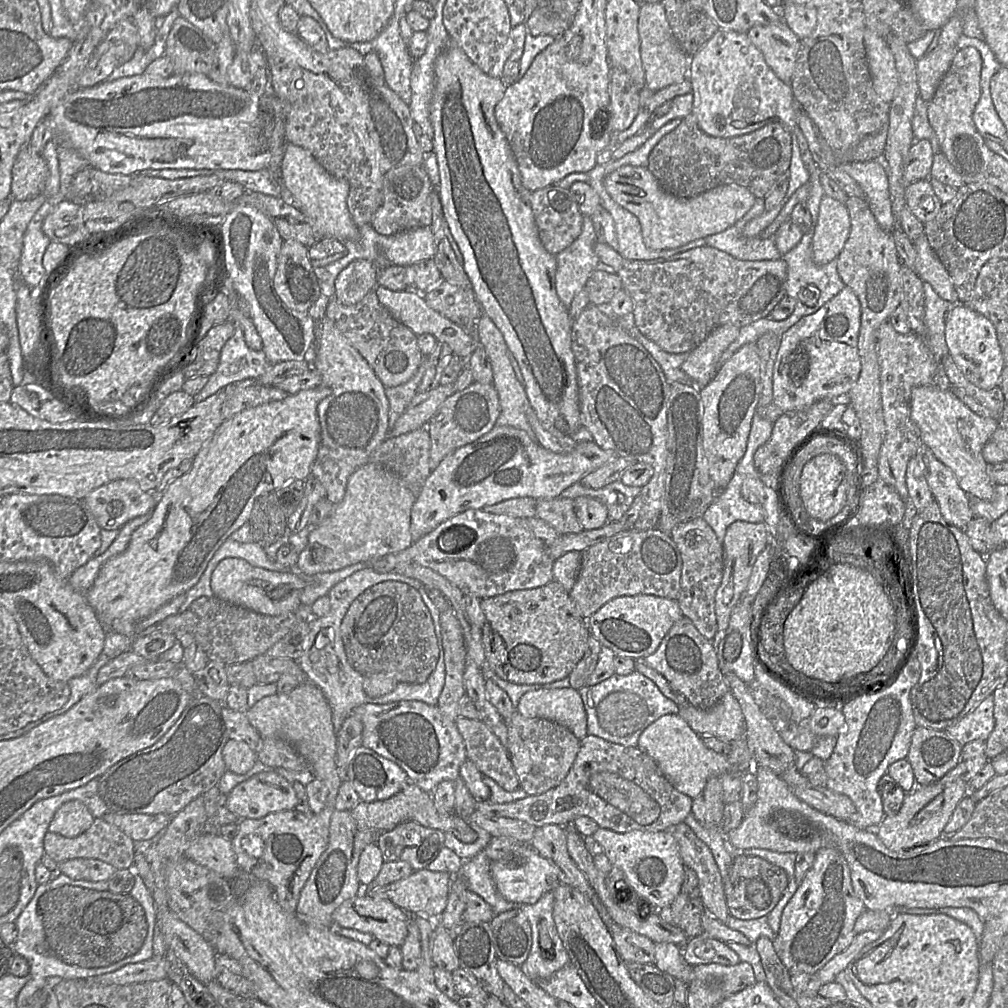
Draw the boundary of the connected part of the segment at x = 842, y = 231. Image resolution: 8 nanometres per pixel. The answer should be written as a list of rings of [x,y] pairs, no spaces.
[[[824,195],[813,228],[809,232],[815,264],[824,265],[837,258],[849,237],[850,226],[845,203]]]

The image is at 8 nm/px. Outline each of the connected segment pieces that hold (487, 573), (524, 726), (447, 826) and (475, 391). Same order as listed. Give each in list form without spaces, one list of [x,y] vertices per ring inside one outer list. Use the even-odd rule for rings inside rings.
[[[468,509],[447,519],[433,531],[413,542],[410,547],[379,557],[369,566],[379,573],[391,573],[400,563],[417,564],[442,575],[465,594],[487,598],[508,591],[537,588],[553,581],[554,561],[548,546],[534,535],[525,518],[492,514],[482,509]],[[448,534],[451,534],[451,541],[447,546],[449,551],[445,552],[441,548],[436,548]]]
[[[518,711],[505,719],[508,738],[505,745],[519,779],[529,796],[540,795],[558,786],[569,773],[580,750],[581,740],[567,727],[544,718],[525,717]]]
[[[410,783],[389,799],[375,802],[362,801],[350,813],[360,831],[368,830],[383,833],[392,830],[402,822],[414,821],[427,828],[437,829],[444,833],[451,832],[464,843],[475,842],[478,838],[477,831],[469,825],[473,822],[466,822],[455,813],[442,814],[436,808],[430,794]]]
[[[473,382],[467,388],[447,397],[427,423],[430,435],[429,467],[433,471],[441,461],[456,449],[470,444],[488,433],[500,415],[500,402],[493,384]]]

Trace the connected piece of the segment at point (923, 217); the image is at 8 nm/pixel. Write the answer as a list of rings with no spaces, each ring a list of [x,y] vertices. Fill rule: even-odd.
[[[924,178],[906,184],[904,197],[905,206],[923,224],[932,220],[944,205],[935,195],[930,178]]]

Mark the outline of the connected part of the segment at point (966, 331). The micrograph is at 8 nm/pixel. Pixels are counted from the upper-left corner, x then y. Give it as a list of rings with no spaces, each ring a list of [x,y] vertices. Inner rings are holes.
[[[957,304],[946,316],[945,340],[950,358],[966,379],[983,390],[998,386],[1005,361],[992,322],[966,305]]]

